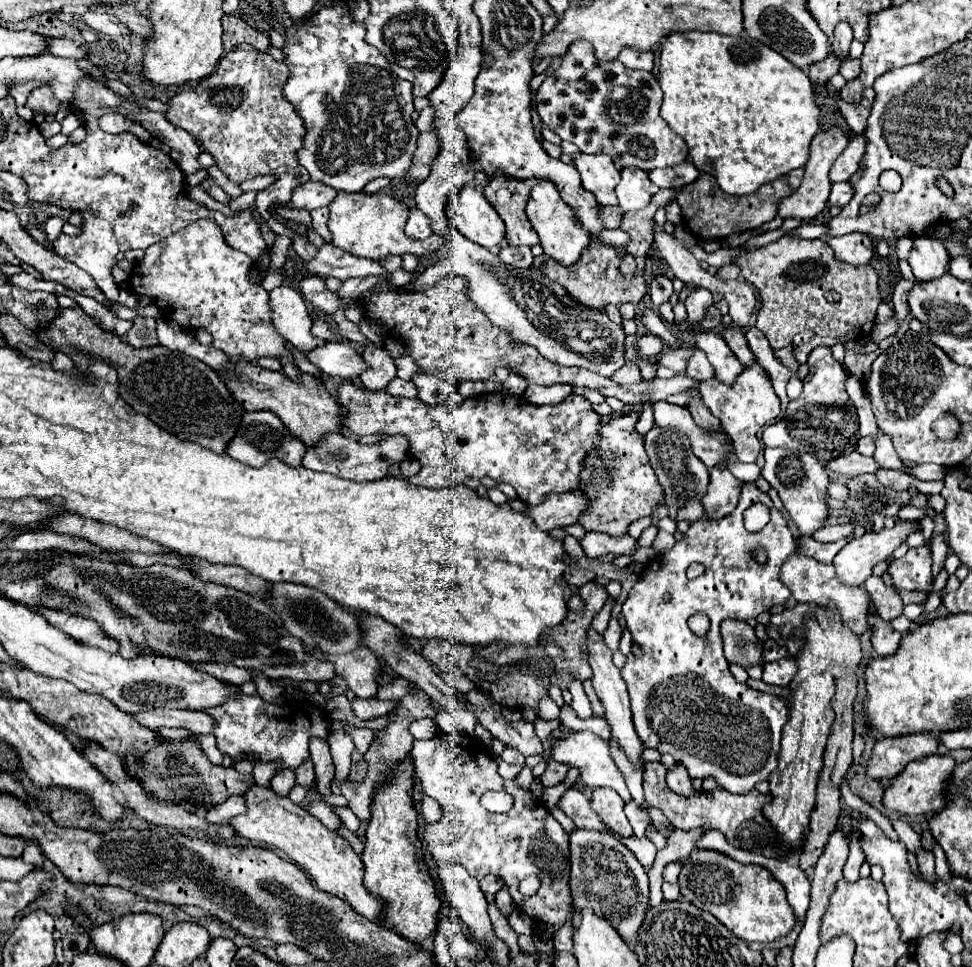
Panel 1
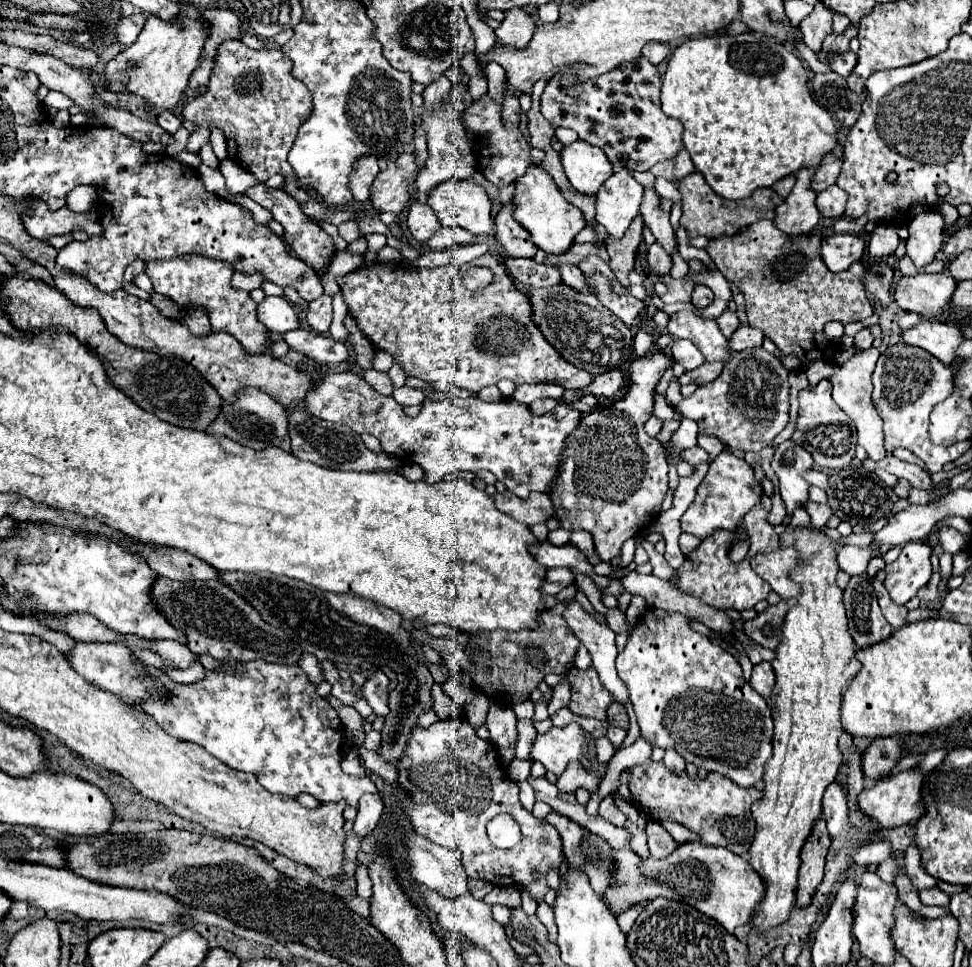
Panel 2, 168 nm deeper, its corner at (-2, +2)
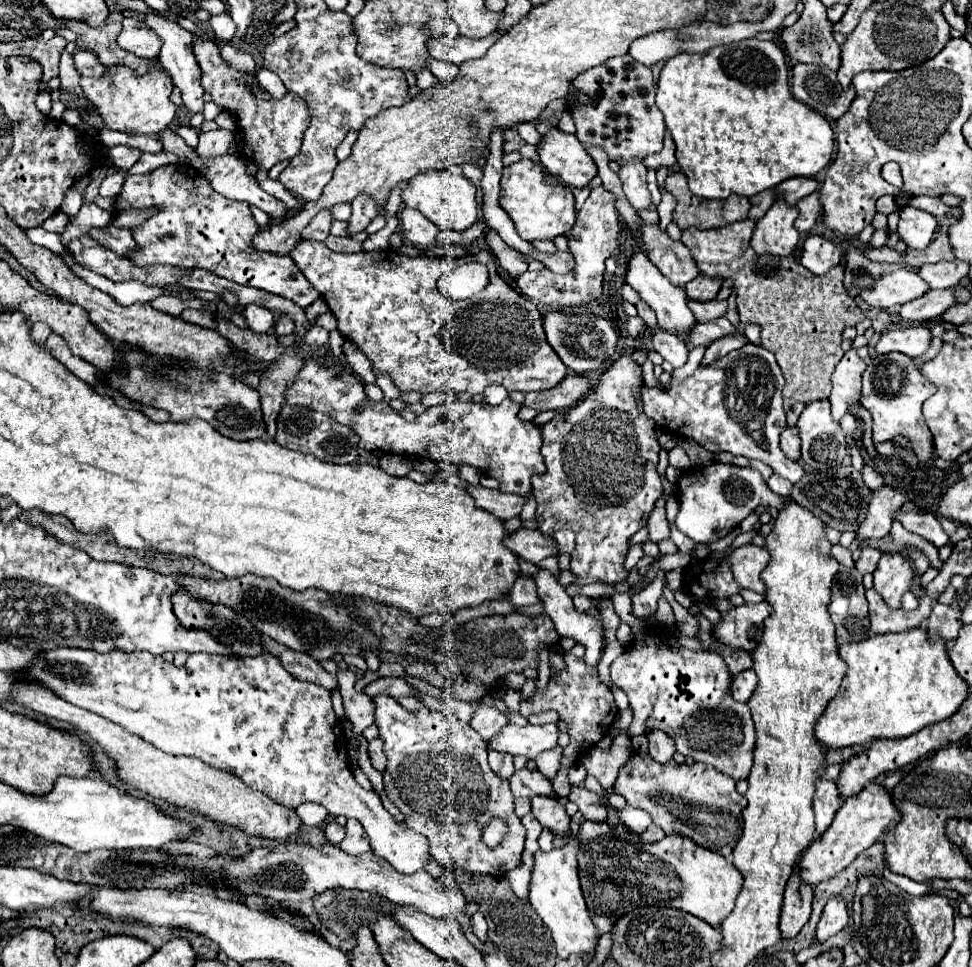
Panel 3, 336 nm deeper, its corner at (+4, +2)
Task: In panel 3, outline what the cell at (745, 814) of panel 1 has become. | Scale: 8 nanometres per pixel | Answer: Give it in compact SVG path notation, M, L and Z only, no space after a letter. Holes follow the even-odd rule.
M632 753L618 771L614 791L626 797L628 805L648 811L666 835L680 833L726 859L742 835L742 807L746 805L746 797L736 791L734 779L722 775L712 765L678 765L676 761L660 765L650 755Z

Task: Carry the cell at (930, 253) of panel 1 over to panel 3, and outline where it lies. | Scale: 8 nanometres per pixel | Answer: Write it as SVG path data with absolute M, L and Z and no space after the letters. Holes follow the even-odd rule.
M912 205L902 207L898 221L898 235L910 249L924 251L934 237L934 229L936 229L934 215L914 209Z

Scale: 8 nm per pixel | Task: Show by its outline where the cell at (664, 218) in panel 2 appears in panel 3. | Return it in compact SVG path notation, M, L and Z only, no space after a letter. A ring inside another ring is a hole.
M626 163L620 169L620 181L624 185L624 193L630 201L630 205L640 213L650 209L652 205L652 197L650 191L646 187L646 167L644 163Z

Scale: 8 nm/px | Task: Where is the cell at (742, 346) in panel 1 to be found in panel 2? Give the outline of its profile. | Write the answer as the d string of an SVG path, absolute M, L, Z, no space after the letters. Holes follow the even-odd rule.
M726 309L726 311L716 319L716 323L718 323L718 327L720 327L720 331L722 331L724 337L730 337L730 335L738 329L738 325L740 325L736 313L730 311L730 309Z

